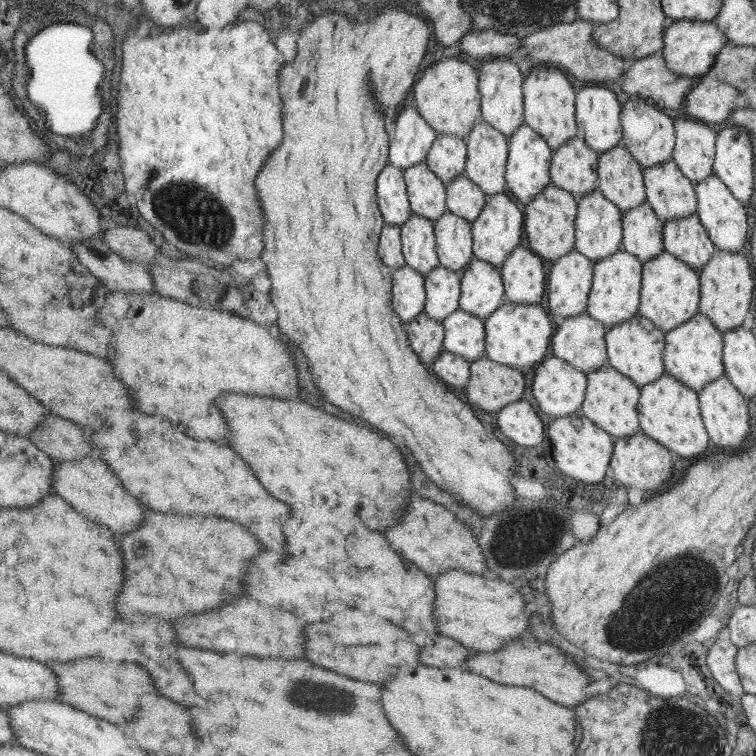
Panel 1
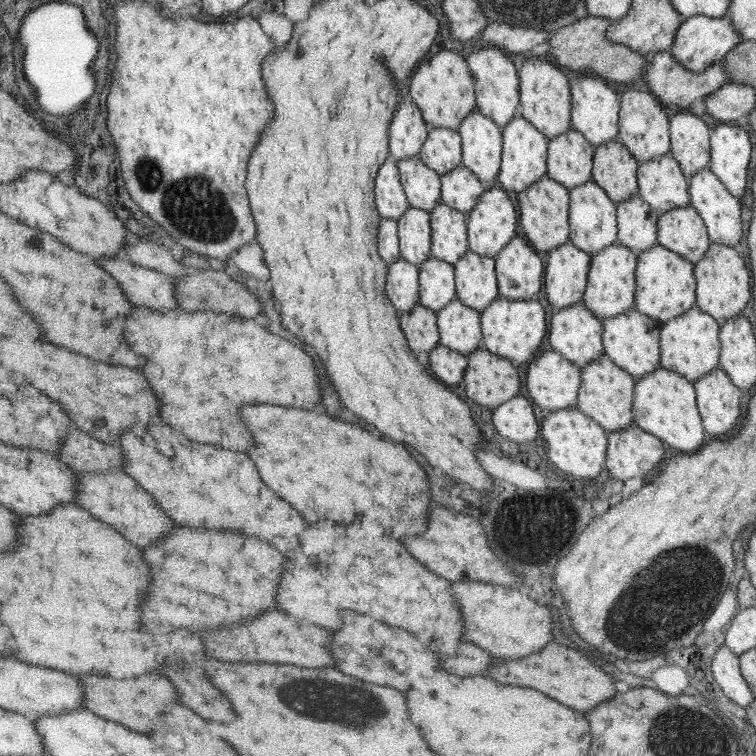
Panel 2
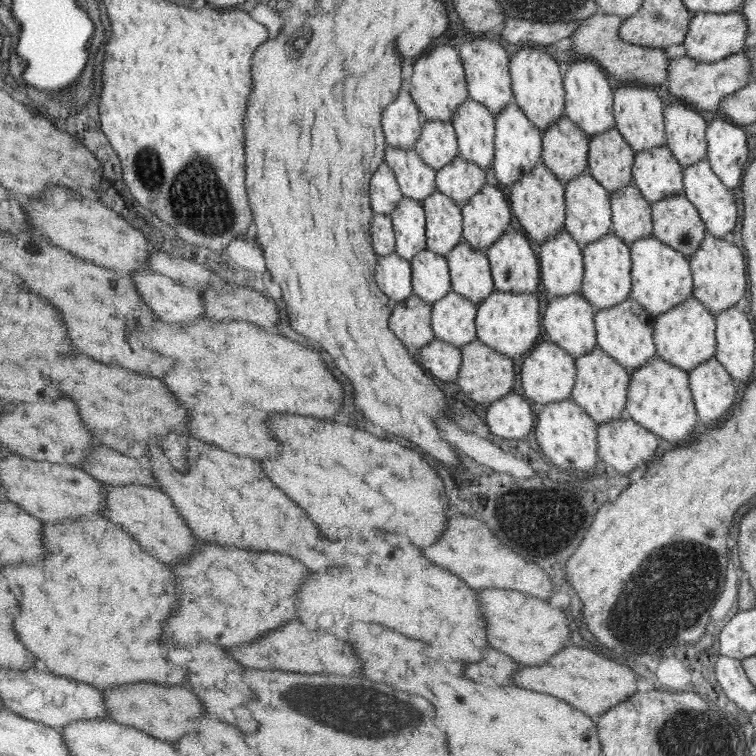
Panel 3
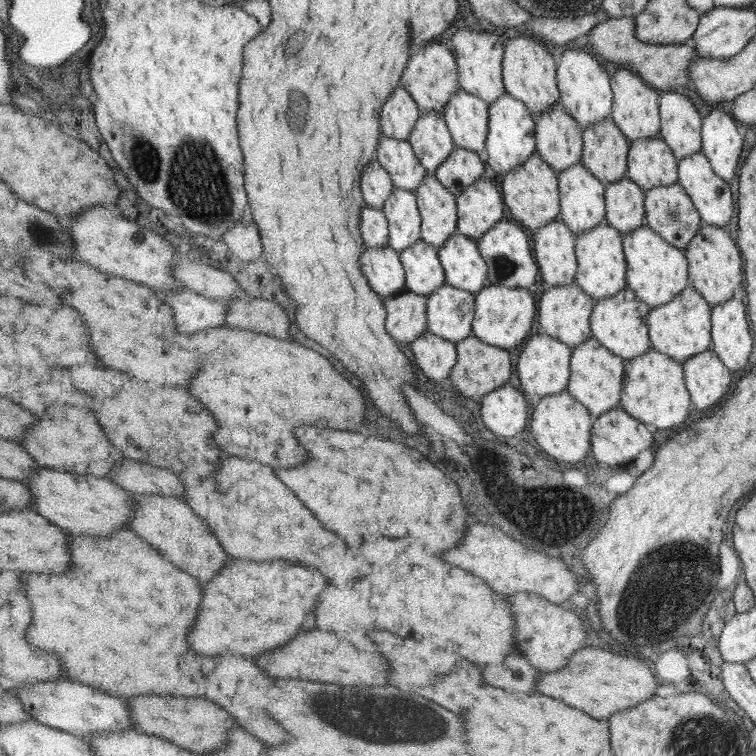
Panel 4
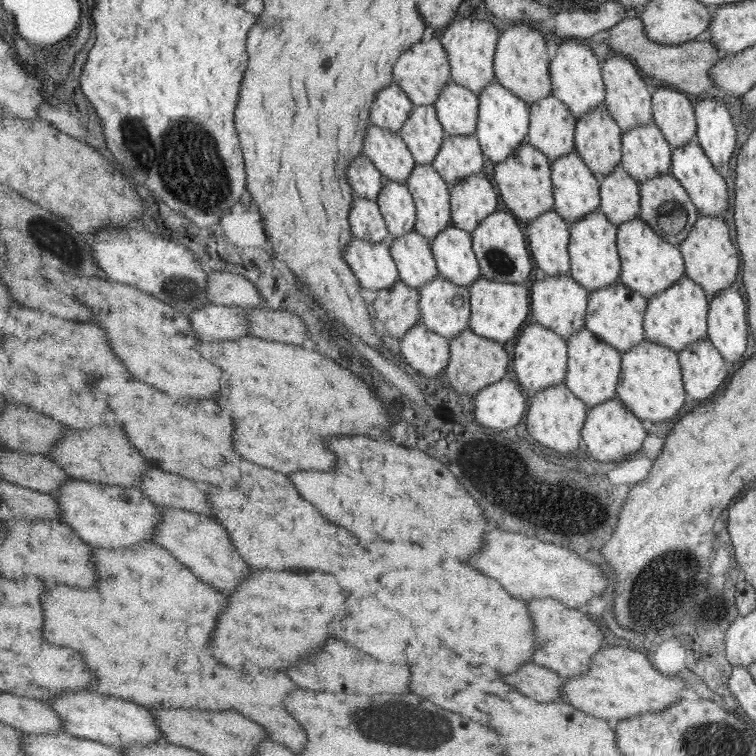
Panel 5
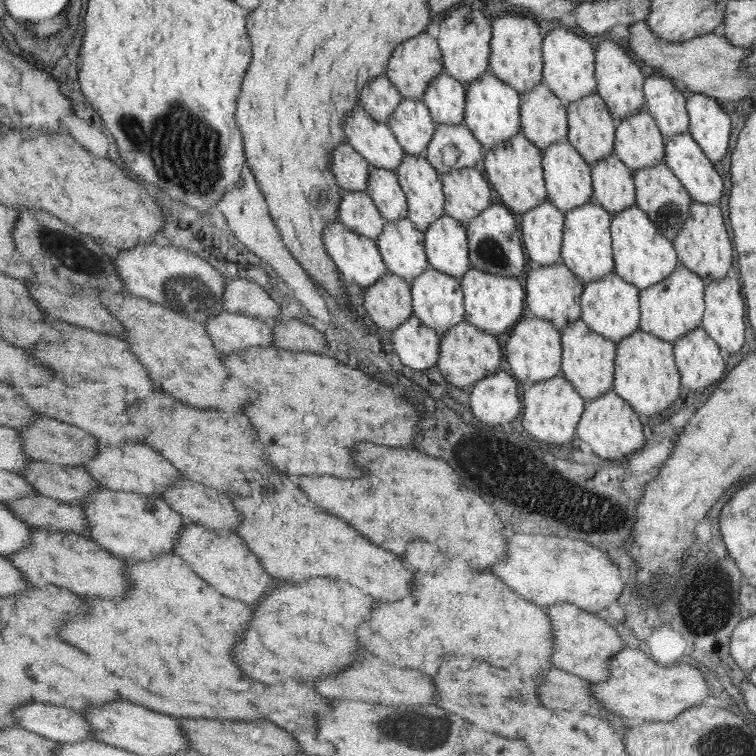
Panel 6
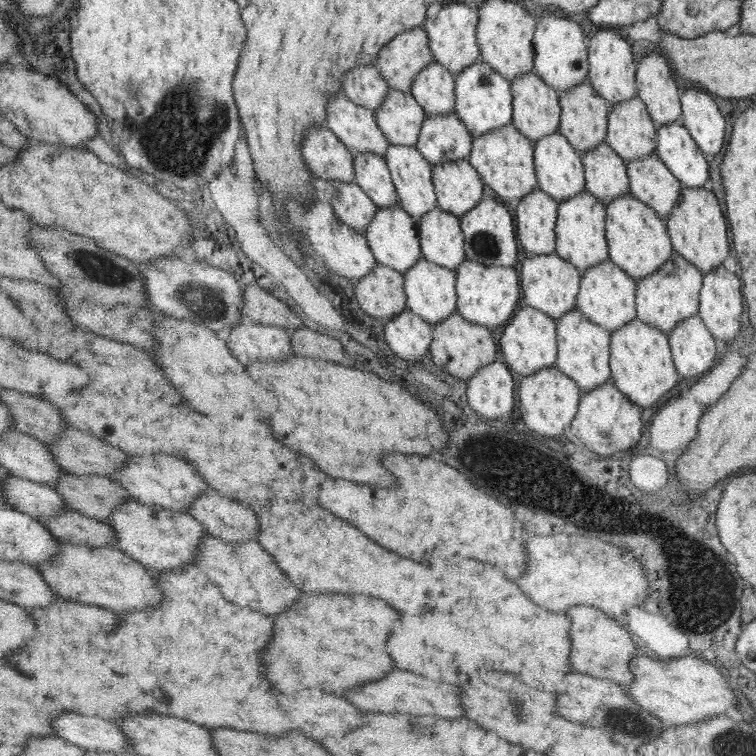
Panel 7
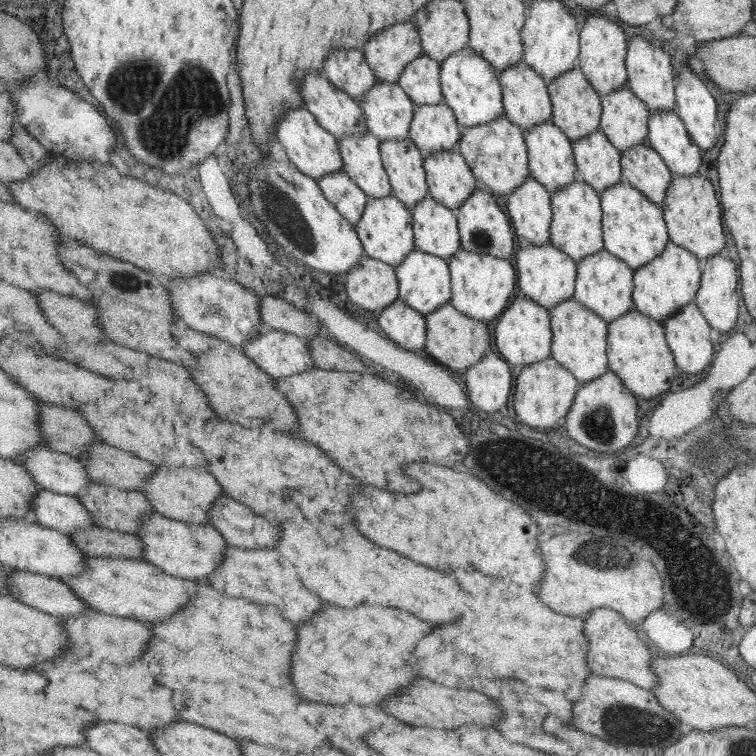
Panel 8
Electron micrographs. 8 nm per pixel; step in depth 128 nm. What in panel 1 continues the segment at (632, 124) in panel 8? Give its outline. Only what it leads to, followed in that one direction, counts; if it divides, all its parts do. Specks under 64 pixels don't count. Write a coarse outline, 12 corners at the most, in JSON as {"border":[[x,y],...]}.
{"border":[[674,160],[647,168],[648,205],[666,223],[697,214],[694,186]]}

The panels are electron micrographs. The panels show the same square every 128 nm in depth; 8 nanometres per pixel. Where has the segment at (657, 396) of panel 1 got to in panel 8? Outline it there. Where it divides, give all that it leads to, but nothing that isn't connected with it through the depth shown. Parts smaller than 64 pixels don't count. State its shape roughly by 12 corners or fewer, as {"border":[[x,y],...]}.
{"border":[[636,309],[612,320],[609,370],[640,398],[667,393],[664,326]]}

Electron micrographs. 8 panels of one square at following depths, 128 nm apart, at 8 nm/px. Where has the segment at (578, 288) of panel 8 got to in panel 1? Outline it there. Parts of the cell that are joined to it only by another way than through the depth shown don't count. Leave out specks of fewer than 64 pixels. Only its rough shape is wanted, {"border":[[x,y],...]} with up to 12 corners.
{"border":[[642,316],[610,328],[608,362],[642,390],[664,374],[664,334]]}

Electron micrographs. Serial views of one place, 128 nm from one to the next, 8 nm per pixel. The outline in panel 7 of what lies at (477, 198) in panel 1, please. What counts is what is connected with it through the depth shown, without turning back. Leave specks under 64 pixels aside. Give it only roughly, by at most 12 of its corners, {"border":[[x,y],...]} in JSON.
{"border":[[453,112],[427,114],[415,147],[432,164],[466,160],[474,138]]}

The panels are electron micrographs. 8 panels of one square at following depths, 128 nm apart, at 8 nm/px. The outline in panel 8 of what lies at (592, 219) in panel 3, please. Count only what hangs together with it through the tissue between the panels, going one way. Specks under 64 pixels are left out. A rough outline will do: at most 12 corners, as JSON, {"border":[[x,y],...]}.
{"border":[[552,121],[526,129],[531,177],[551,192],[574,183],[575,152]]}

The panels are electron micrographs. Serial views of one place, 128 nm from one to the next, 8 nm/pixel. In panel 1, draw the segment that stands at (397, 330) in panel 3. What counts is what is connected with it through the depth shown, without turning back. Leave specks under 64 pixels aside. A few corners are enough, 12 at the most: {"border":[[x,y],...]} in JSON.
{"border":[[424,313],[408,322],[411,347],[432,364],[444,350],[446,329]]}

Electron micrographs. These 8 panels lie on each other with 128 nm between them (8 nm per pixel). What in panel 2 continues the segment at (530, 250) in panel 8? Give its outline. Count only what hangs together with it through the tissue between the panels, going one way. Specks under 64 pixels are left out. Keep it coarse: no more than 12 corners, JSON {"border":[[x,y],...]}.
{"border":[[584,304],[555,310],[547,347],[584,368],[604,354],[603,321]]}

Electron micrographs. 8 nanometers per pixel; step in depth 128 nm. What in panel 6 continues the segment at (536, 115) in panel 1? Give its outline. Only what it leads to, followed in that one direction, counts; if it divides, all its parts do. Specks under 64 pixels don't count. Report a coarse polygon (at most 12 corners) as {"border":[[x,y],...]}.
{"border":[[530,18],[492,19],[490,68],[520,95],[543,83]]}

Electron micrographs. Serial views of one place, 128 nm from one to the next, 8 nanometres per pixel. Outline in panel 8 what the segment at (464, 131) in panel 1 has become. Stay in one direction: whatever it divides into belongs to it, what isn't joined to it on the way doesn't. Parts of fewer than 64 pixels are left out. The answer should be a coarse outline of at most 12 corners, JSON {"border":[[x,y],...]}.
{"border":[[414,22],[394,24],[366,48],[379,80],[398,83],[424,54]]}

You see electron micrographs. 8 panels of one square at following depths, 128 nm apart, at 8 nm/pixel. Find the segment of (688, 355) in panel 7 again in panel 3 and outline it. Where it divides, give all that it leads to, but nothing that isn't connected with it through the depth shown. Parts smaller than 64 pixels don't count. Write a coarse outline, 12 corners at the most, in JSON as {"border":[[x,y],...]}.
{"border":[[716,357],[691,387],[700,422],[714,427],[736,402],[732,376]]}

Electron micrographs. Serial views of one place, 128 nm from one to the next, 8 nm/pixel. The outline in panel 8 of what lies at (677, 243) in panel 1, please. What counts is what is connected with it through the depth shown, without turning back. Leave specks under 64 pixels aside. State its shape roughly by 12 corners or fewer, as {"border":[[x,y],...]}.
{"border":[[648,143],[624,151],[626,181],[660,206],[674,182]]}

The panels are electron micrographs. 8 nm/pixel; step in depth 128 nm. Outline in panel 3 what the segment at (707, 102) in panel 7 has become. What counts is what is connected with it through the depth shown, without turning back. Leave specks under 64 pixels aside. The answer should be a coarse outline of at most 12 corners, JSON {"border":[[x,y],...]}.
{"border":[[715,118],[708,161],[728,188],[748,164],[746,132]]}

